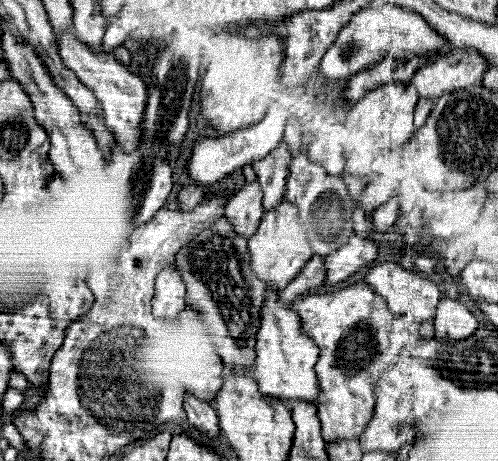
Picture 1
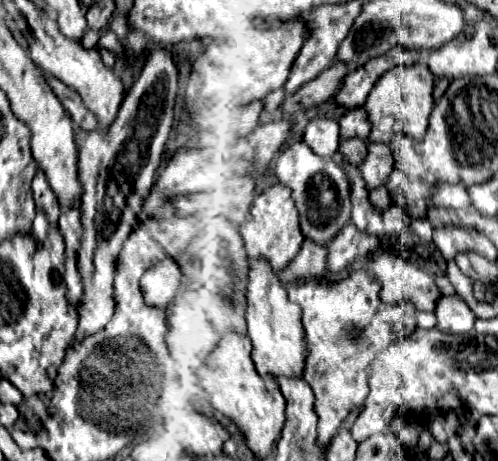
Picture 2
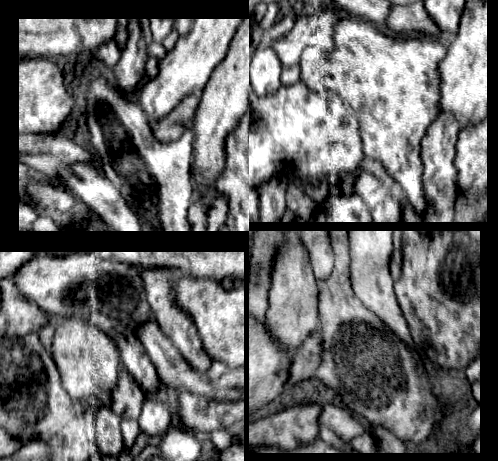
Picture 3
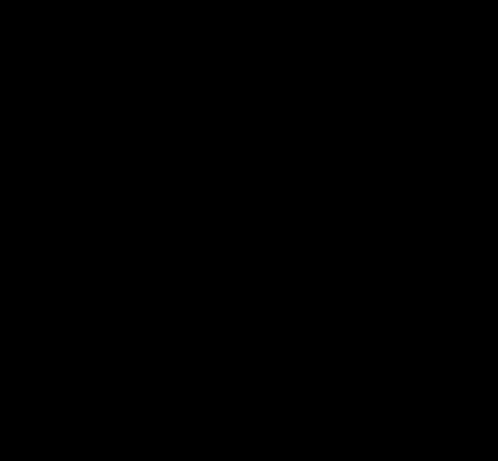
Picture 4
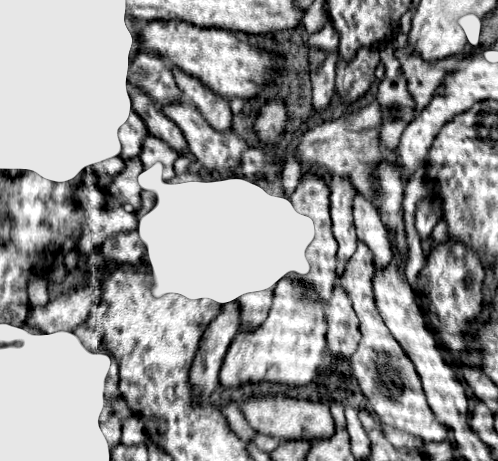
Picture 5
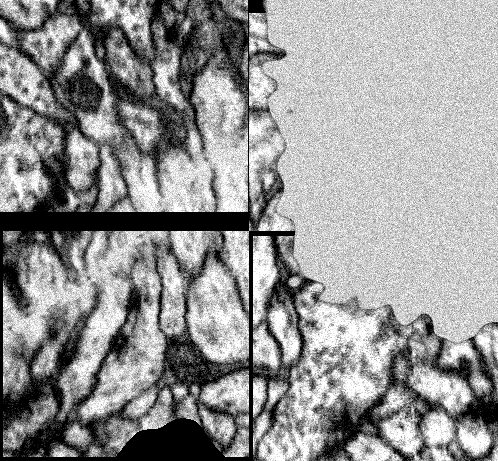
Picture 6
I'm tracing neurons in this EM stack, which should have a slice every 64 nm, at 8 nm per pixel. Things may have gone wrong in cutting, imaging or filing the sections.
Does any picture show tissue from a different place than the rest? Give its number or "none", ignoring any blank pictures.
none

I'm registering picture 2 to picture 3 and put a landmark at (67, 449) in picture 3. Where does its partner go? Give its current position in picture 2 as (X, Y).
(428, 195)

